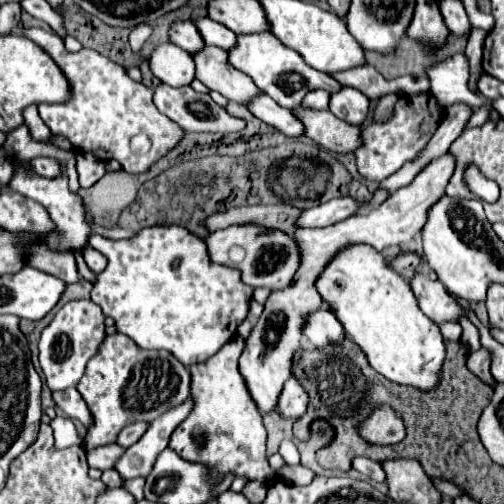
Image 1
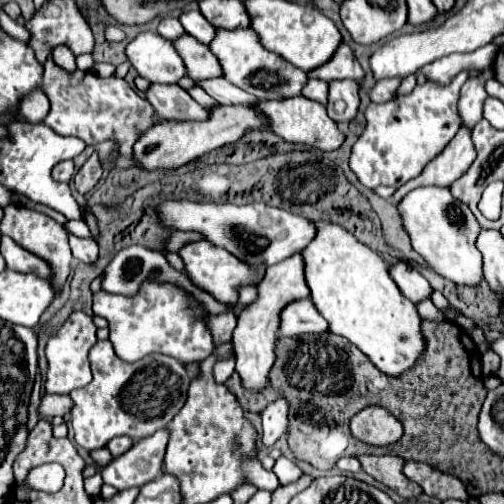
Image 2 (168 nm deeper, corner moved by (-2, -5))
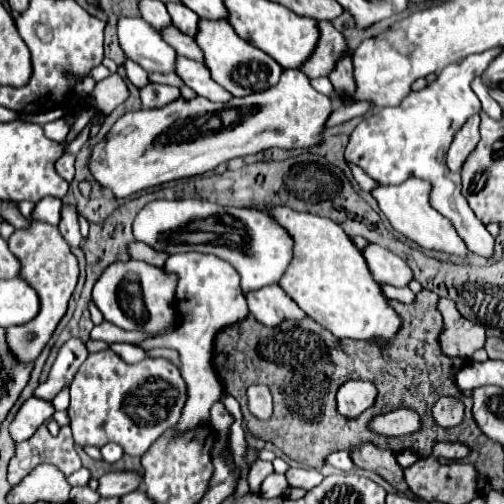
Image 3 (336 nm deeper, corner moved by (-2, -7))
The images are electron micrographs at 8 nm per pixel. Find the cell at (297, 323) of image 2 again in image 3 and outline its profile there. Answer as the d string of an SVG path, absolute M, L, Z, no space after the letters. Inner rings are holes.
M267 285L249 293L247 305L255 319L267 327L277 327L283 321L299 321L307 317L279 285Z

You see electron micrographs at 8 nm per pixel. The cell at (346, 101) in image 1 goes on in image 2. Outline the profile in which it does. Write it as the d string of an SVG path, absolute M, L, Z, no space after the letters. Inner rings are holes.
M351 79L329 83L327 111L333 121L353 121L359 107L359 85Z

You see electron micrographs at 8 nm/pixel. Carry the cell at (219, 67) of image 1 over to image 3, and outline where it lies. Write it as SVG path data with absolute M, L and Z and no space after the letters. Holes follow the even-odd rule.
M171 25L171 27L163 29L161 35L163 35L163 39L177 51L177 55L187 57L187 59L195 59L197 63L203 61L203 53L201 53L199 45L195 43L195 39L189 37L189 35L185 35L185 33L181 33L177 27Z

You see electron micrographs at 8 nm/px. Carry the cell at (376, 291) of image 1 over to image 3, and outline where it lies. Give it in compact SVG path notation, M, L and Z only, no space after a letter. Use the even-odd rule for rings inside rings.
M259 205L257 209L269 211L295 239L295 255L291 261L291 267L285 271L281 277L279 285L285 289L291 299L319 325L323 325L327 331L331 331L339 339L355 339L355 341L377 341L381 347L387 347L395 333L399 333L401 327L401 317L395 313L393 307L389 307L389 299L385 297L381 285L373 279L367 261L363 259L361 249L357 249L351 241L351 237L345 235L345 231L333 223L331 219L325 217L315 217L309 213L299 213L291 211L289 207L263 207Z

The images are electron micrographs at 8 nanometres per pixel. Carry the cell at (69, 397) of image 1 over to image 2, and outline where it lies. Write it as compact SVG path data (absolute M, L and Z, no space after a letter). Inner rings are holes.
M43 395L37 407L41 419L51 419L55 415L69 415L71 397L69 395Z

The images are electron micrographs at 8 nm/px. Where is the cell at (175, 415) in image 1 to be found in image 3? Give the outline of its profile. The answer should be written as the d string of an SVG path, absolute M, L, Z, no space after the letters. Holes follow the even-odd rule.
M137 469L129 471L111 471L99 479L99 495L101 497L123 497L141 487L141 473Z

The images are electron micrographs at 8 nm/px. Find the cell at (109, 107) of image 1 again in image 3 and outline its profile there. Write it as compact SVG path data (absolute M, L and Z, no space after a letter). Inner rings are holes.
M61 117L61 119L57 119L57 121L47 123L43 129L45 129L45 135L47 135L49 139L53 139L53 141L63 141L63 139L67 137L67 133L69 133L69 123L67 123L65 117Z

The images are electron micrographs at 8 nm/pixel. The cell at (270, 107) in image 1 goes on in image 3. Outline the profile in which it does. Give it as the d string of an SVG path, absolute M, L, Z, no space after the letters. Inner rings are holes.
M177 57L175 73L183 79L187 87L191 87L201 97L207 97L211 101L221 101L221 103L227 103L227 99L233 97L233 95L227 95L227 89L219 87L219 83L211 79L211 73L207 71L207 67L203 67L197 61Z

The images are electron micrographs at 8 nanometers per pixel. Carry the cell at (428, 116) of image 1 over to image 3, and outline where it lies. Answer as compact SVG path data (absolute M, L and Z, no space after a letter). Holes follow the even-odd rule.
M489 49L477 55L469 55L467 59L445 67L435 81L431 81L425 89L409 93L397 107L381 107L367 115L351 133L349 145L345 149L347 163L361 167L379 185L399 185L409 177L431 181L431 205L455 225L469 251L485 259L493 257L495 239L475 217L465 197L461 195L461 177L447 171L445 155L451 139L455 139L455 131L459 131L459 127L463 127L463 123L473 113L481 111L481 103L471 89L471 81L479 77L487 69L489 61L499 53L501 49Z

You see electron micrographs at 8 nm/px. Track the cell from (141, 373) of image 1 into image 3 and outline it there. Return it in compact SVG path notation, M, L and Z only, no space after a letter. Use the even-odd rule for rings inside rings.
M103 349L97 353L89 353L79 373L71 383L71 405L69 419L73 429L73 439L81 447L103 447L107 443L117 443L131 457L141 457L151 443L161 437L169 427L179 421L179 411L183 411L183 403L187 401L187 385L179 375L179 367L163 357L145 357L143 361L129 365L111 349Z

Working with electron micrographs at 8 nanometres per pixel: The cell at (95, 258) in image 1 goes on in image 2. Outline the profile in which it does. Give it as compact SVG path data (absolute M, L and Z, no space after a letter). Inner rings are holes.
M69 233L69 245L71 245L71 251L73 251L73 257L83 261L83 263L95 263L97 259L97 243L93 237L89 239L81 239L73 233Z

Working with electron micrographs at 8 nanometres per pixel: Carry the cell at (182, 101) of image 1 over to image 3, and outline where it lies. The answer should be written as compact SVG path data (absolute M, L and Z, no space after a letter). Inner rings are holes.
M147 83L141 89L141 103L143 109L153 109L153 107L165 107L167 103L175 101L179 97L179 89L171 85L161 85L161 83Z

